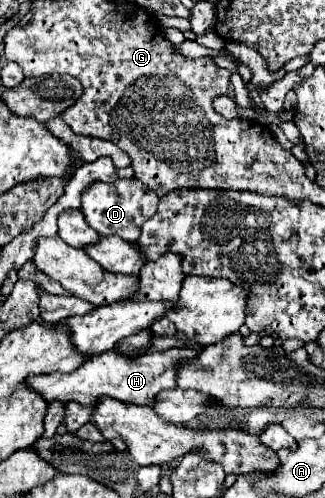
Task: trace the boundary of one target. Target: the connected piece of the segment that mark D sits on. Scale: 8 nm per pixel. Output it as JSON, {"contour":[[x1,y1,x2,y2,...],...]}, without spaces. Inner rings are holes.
{"contour":[[117,179,115,183,103,183,95,181,91,187,83,191,81,197,81,213,85,215,85,221,101,235,111,237,117,235,129,243,135,243,141,233,141,225,155,213,159,203,159,197,155,191,151,191,147,185,143,185,139,179]]}

